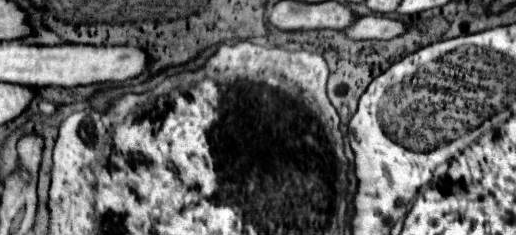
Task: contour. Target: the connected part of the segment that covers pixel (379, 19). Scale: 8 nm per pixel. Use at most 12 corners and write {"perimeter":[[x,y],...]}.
{"perimeter":[[362,16],[344,30],[352,40],[392,40],[408,24]]}

